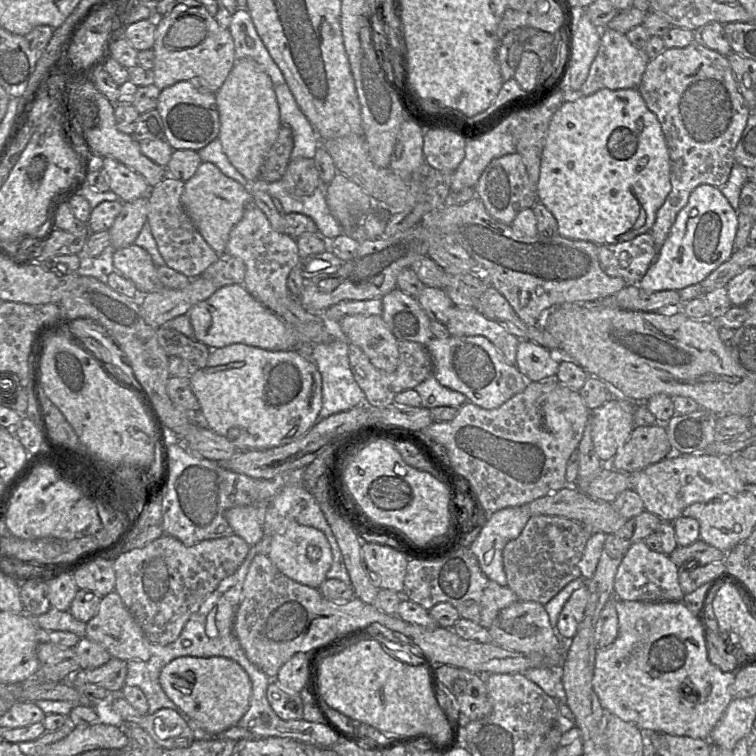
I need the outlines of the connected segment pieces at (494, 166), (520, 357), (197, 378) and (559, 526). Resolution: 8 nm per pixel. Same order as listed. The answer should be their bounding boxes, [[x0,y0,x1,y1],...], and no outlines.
[[475,153,537,224],[516,340,560,382],[189,343,322,451],[502,515,592,602]]

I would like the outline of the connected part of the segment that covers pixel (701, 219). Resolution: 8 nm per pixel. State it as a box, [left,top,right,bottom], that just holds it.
[638,185,738,291]

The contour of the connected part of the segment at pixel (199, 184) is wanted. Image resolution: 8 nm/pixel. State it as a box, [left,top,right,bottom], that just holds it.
[181,162,252,255]

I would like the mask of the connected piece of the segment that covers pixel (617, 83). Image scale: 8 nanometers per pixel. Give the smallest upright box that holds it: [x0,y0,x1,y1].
[579,28,649,96]

